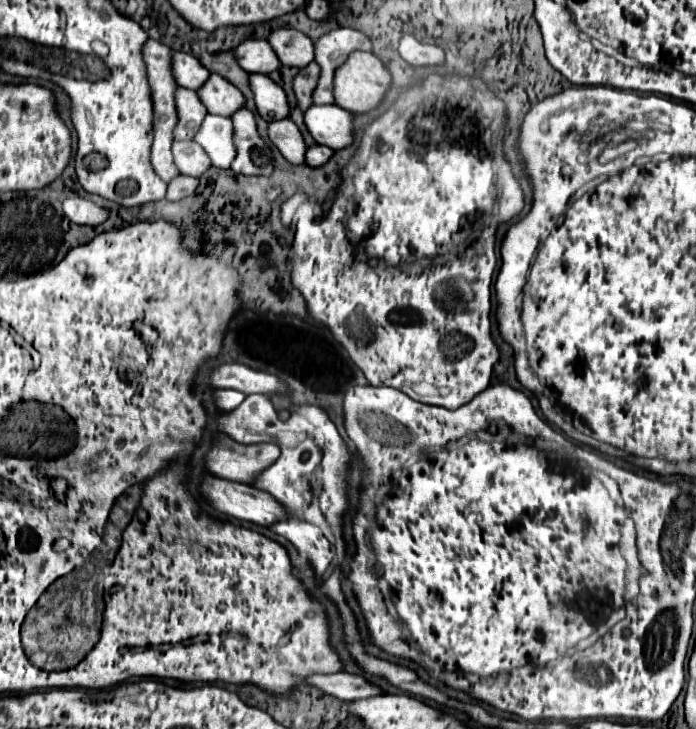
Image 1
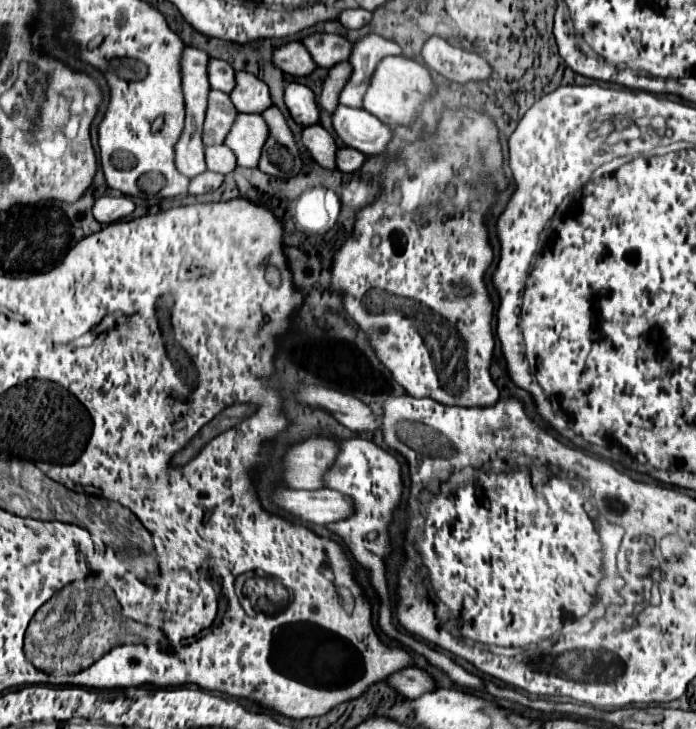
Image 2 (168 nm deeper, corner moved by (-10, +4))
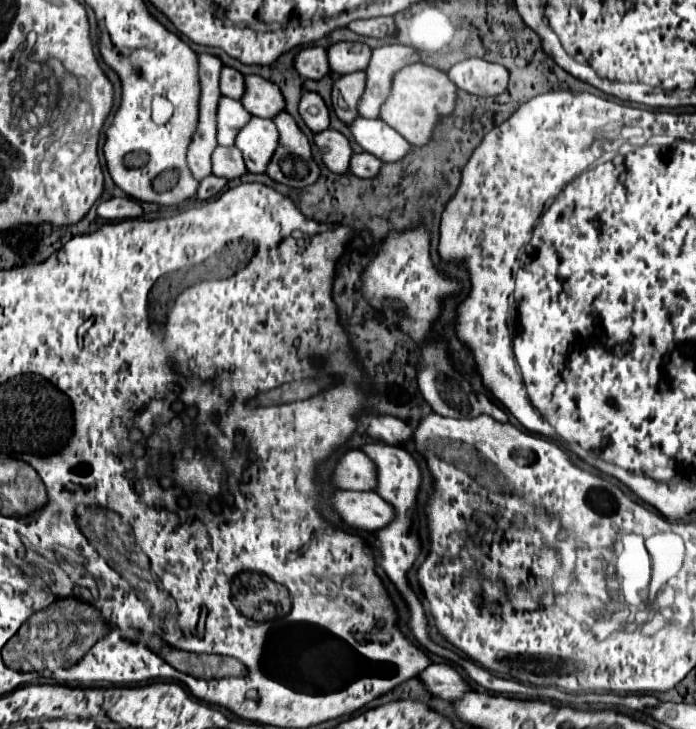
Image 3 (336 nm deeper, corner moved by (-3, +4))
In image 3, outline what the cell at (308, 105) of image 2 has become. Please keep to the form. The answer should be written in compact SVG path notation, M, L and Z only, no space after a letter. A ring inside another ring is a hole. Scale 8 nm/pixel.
M305 91L303 97L301 97L301 103L299 103L299 113L301 113L301 117L307 123L307 127L313 133L319 133L319 131L329 129L329 123L331 123L329 109L327 109L325 101L321 99L321 95L311 93L311 91Z

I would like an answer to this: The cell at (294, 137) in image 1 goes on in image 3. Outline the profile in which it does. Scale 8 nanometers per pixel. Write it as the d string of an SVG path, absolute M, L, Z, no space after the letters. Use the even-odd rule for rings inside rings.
M327 129L323 133L317 133L315 145L321 149L323 163L333 173L345 173L349 169L353 149L351 149L349 139L343 133L339 133L335 129Z

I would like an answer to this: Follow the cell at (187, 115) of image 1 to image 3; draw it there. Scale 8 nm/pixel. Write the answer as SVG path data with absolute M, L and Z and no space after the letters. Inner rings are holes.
M223 97L219 101L219 145L231 147L235 143L237 133L249 123L251 113L247 109L229 97Z

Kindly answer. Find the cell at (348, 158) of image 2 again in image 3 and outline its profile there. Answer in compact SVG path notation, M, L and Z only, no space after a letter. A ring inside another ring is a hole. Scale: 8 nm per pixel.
M357 153L351 159L349 171L355 173L357 177L375 177L379 173L381 165L383 163L375 155L371 155L371 153Z

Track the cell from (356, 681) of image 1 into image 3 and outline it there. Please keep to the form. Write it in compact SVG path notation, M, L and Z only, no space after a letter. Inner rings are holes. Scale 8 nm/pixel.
M433 663L429 665L419 679L423 679L423 683L427 685L427 689L435 695L439 695L441 699L447 701L457 701L459 697L463 697L465 693L473 691L471 685L461 677L461 673L451 667L449 663Z

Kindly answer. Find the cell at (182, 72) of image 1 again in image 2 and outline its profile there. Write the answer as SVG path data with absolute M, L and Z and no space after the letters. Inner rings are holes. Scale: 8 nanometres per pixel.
M210 59L208 61L208 83L212 89L230 93L234 87L234 69L220 59Z

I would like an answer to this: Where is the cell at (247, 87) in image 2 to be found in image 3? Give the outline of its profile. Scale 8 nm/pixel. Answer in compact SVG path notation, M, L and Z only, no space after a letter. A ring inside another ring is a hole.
M247 75L245 85L247 85L247 89L245 89L241 103L251 115L263 117L263 119L273 119L275 115L285 111L283 93L275 83L267 81L259 75Z

